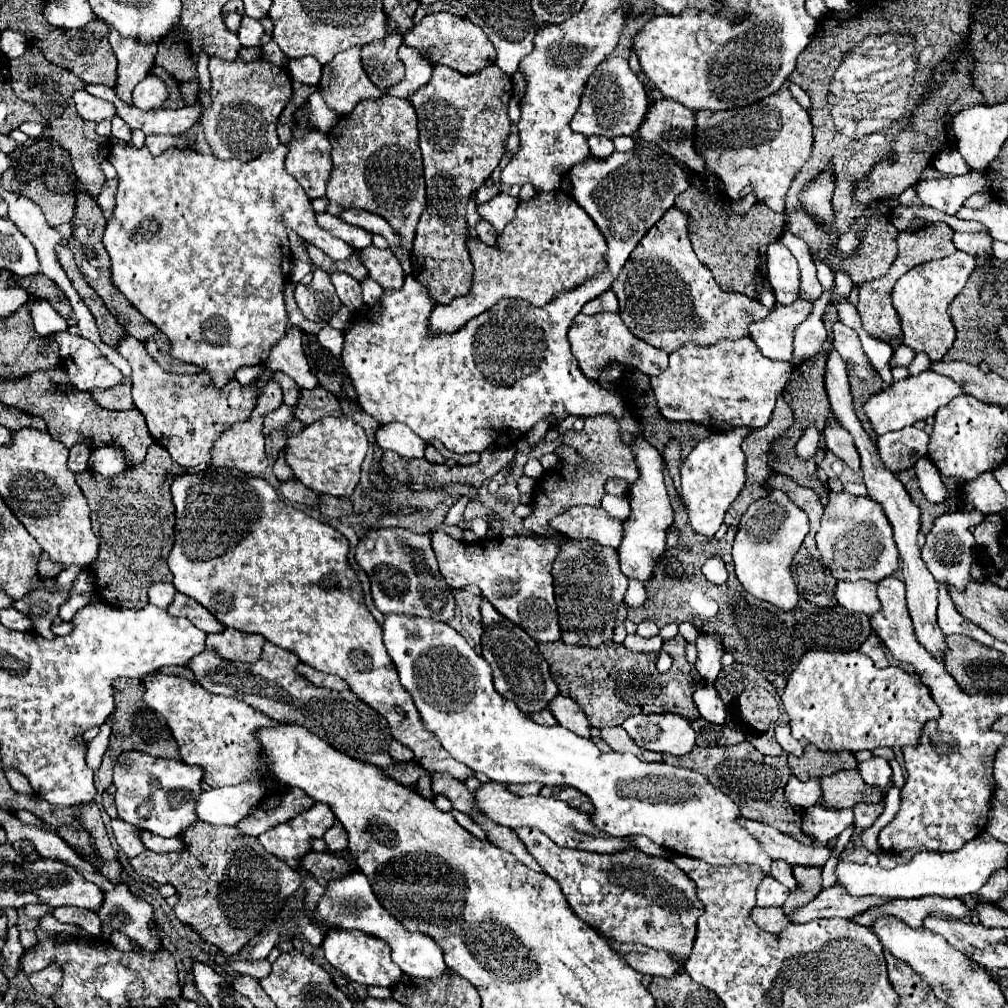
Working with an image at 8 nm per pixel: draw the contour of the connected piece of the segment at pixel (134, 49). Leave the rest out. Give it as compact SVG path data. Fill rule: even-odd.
M114 29L110 31L110 45L118 57L116 95L126 105L132 105L134 87L148 75L154 65L156 45L136 45L132 39L122 39Z

